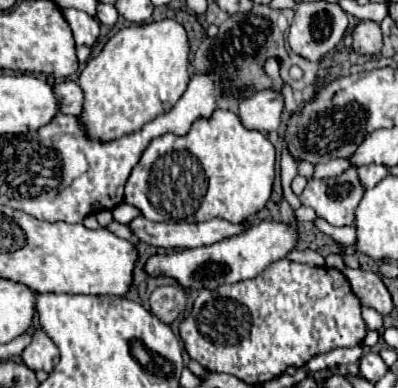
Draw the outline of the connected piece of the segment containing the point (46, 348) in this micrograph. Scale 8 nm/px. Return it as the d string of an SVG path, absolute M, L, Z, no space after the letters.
M42 327L36 329L32 333L30 345L22 351L22 363L32 371L38 371L38 369L50 371L58 361L60 361L60 351L56 351L56 345L52 343L52 339L44 335Z

